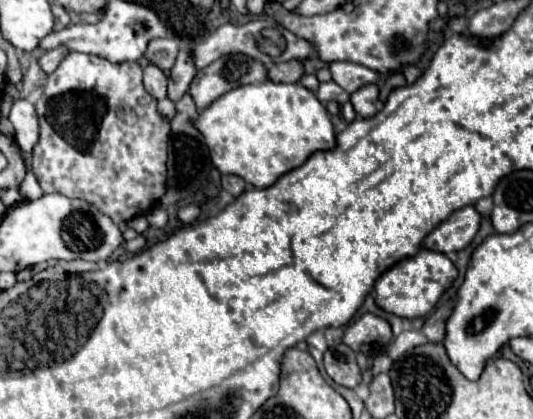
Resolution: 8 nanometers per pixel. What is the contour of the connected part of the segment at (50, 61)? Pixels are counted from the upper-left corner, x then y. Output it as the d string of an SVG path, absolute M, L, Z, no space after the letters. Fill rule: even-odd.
M64 46L54 48L54 50L48 50L48 52L42 52L42 54L38 56L38 64L40 64L40 68L42 68L46 74L52 74L52 72L58 68L60 60L62 60L66 54L68 54L68 48L64 48Z

